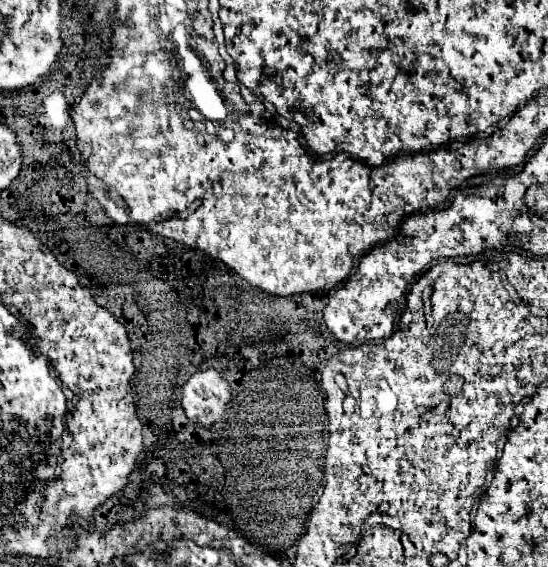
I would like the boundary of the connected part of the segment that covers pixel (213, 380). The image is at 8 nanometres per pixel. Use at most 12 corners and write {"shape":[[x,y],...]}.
{"shape":[[216,372],[194,374],[182,388],[188,420],[212,426],[230,402]]}

